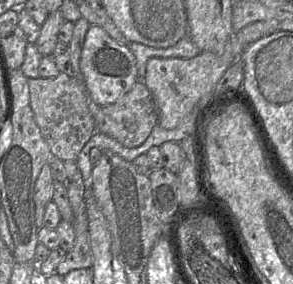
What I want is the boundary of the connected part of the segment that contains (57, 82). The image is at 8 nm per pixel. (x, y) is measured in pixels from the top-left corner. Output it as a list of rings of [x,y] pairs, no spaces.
[[[59,73],[51,78],[28,78],[30,106],[41,135],[56,157],[62,161],[75,161],[96,131],[89,111],[88,95],[83,82],[75,76]]]

